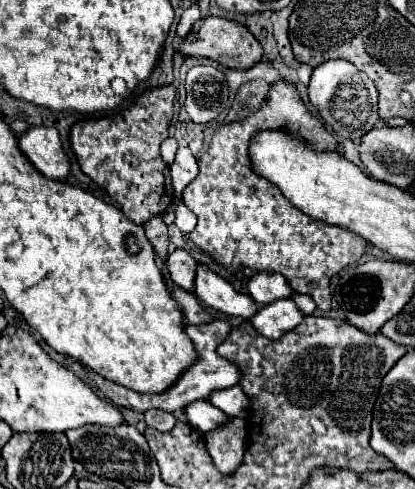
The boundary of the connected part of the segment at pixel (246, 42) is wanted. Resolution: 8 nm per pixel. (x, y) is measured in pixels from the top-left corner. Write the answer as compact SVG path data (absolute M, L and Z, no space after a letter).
M216 16L200 18L194 24L192 32L188 34L188 38L182 42L180 52L188 54L188 56L206 56L206 58L212 58L212 60L216 60L222 66L232 68L232 70L250 70L256 64L260 64L260 60L264 56L262 44L254 38L254 34L246 26L242 26L242 24L234 22L234 20L216 18Z

